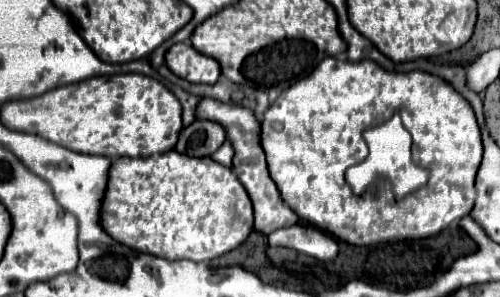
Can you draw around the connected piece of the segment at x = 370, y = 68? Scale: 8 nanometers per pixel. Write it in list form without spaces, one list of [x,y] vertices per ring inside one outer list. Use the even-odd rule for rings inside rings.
[[[335,57],[323,59],[309,77],[301,79],[273,101],[273,107],[269,107],[261,119],[261,147],[267,155],[269,175],[281,191],[281,199],[289,205],[289,209],[297,213],[299,219],[321,229],[323,233],[354,246],[433,237],[441,229],[449,227],[449,223],[469,215],[469,211],[473,209],[475,175],[483,155],[481,131],[473,109],[465,99],[461,99],[461,95],[457,95],[457,91],[449,87],[449,83],[441,81],[441,77],[429,75],[425,71],[389,73],[369,59],[353,63],[339,61]],[[391,111],[401,111],[403,125],[413,139],[413,163],[429,171],[429,181],[421,189],[409,193],[409,197],[399,201],[395,201],[393,183],[385,179],[375,183],[369,191],[355,195],[345,181],[345,171],[367,156],[363,131],[385,121]]]

